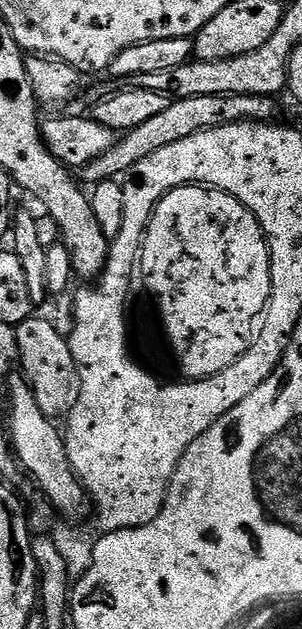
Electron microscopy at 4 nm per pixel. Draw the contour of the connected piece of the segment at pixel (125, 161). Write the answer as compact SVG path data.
M219 95L218 97L186 97L172 99L163 113L138 125L138 129L123 132L122 138L111 151L102 157L90 161L83 168L82 175L89 179L89 184L95 185L107 179L119 180L127 176L130 168L138 165L150 153L158 153L165 145L174 145L174 141L186 141L186 137L194 137L194 133L209 131L227 123L251 121L254 123L272 123L280 115L277 100L270 95Z

